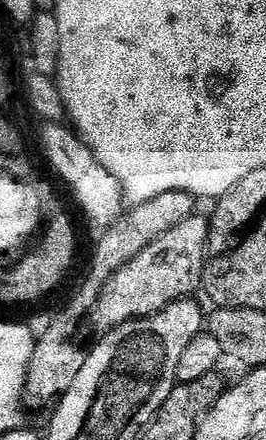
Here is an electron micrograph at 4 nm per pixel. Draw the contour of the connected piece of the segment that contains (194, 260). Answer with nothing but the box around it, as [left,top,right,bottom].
[90,217,210,332]

